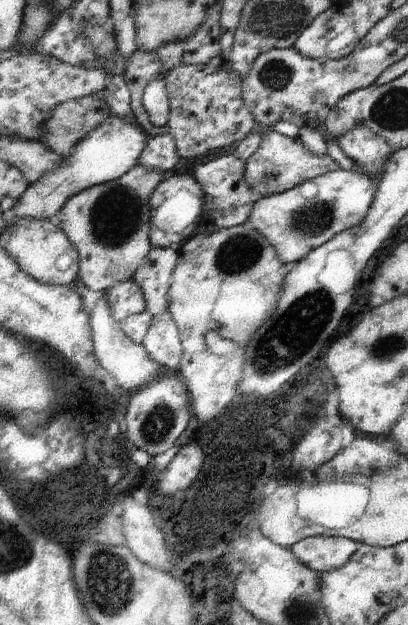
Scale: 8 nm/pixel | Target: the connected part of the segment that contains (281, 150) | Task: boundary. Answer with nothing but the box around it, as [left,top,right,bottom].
[243,130,340,199]

